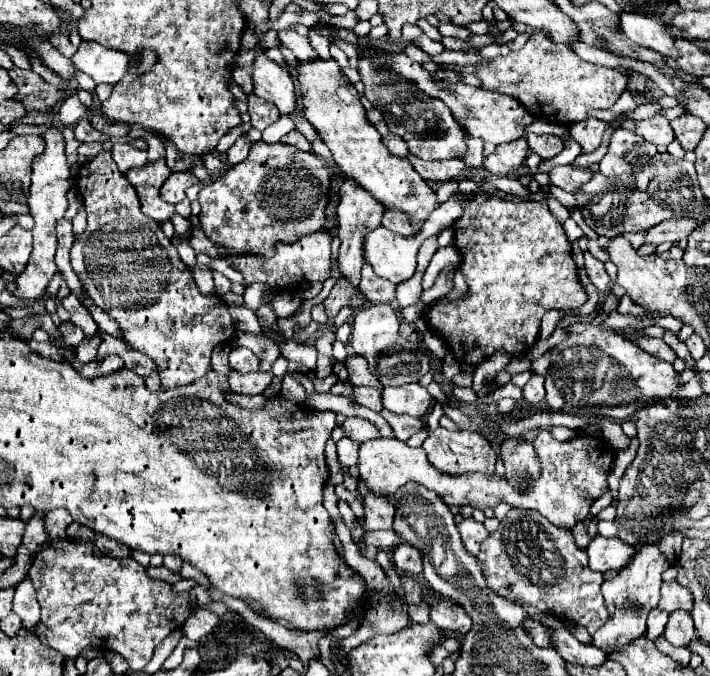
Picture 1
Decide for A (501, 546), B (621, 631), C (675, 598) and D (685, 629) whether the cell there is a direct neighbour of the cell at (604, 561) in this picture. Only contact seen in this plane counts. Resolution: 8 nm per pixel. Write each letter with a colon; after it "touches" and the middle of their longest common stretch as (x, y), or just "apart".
A: touches (588, 563)
B: touches (629, 561)
C: apart
D: apart

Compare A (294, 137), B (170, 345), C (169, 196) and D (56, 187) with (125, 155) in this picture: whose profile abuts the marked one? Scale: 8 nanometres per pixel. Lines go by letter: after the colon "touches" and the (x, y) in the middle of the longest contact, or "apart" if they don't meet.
A: apart
B: touches (116, 164)
C: apart
D: apart

